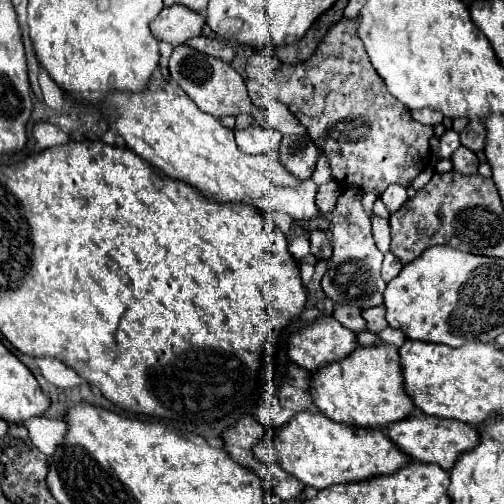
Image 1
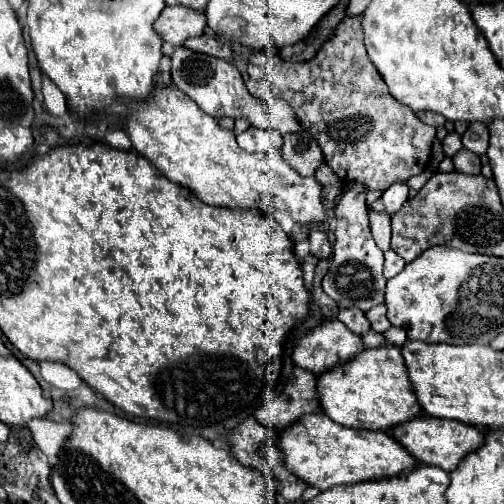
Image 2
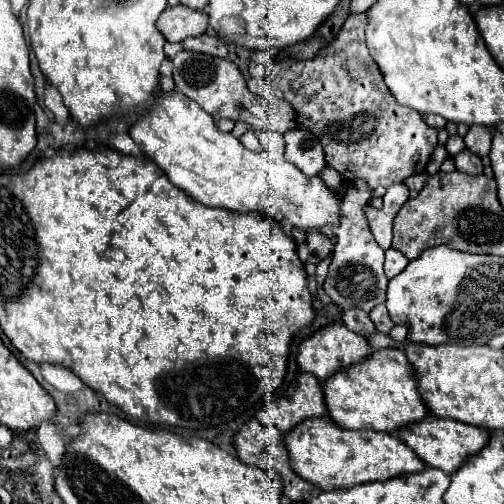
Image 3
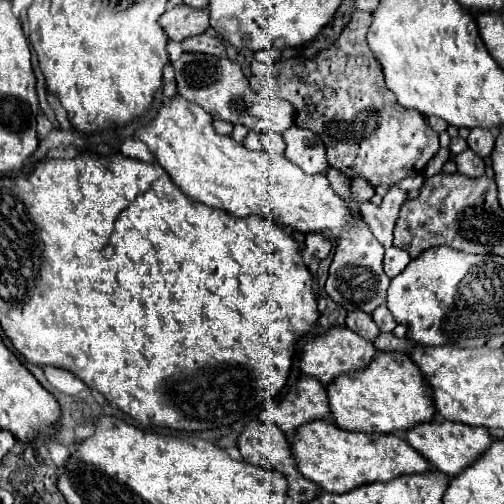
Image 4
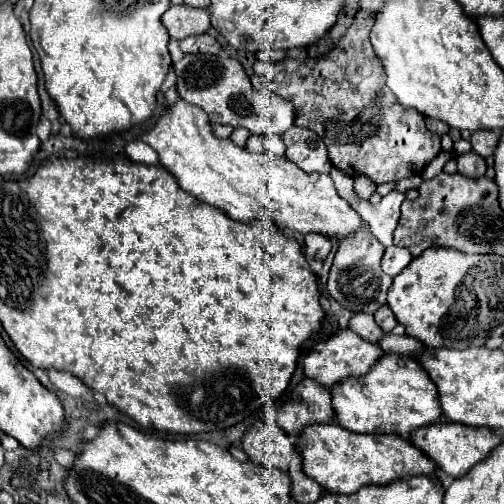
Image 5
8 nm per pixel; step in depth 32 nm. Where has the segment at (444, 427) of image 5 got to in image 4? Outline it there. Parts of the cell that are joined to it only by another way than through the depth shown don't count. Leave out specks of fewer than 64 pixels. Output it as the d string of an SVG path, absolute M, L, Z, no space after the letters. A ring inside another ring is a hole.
M434 418L430 422L424 422L424 424L418 424L410 430L406 430L404 440L412 448L416 448L416 452L420 452L420 456L424 456L434 468L438 468L440 472L444 472L448 476L456 476L466 466L470 466L494 442L494 436L486 428L472 428L472 426L456 424L450 420L438 422L438 418Z

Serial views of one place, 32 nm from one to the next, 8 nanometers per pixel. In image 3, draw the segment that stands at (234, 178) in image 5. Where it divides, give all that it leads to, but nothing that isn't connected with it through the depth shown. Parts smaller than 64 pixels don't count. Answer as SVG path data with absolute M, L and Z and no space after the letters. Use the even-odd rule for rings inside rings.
M178 90L160 92L160 98L138 116L128 134L142 148L142 152L148 154L154 164L158 164L158 168L168 176L172 184L206 206L226 208L240 214L260 212L264 216L280 212L288 216L298 228L338 226L340 222L340 198L332 194L332 190L318 176L304 176L298 168L286 162L280 152L250 152L240 148L240 142L232 136L232 132L220 132L214 118Z

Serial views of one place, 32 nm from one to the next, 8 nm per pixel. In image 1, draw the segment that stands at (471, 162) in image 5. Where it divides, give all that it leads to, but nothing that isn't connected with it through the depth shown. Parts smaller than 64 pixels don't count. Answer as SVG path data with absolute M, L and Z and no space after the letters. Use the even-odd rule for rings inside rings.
M460 146L454 154L452 154L452 164L454 164L454 170L460 172L460 174L476 174L478 172L478 158L472 150Z

